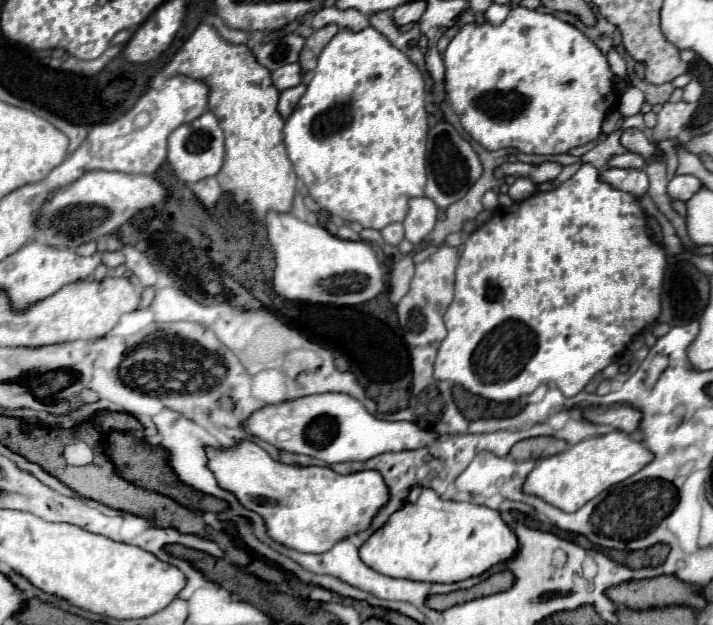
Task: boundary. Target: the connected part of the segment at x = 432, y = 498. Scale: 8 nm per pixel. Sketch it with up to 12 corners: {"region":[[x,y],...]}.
{"region":[[413,487],[361,545],[387,577],[455,583],[507,563],[497,511]]}

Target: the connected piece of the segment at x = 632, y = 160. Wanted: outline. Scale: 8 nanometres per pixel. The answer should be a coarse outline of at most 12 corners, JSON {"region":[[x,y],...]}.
{"region":[[635,153],[613,155],[607,161],[607,169],[645,165],[641,155]]}

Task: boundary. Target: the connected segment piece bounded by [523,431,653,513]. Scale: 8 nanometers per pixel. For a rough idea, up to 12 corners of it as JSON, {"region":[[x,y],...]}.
{"region":[[623,431],[539,459],[523,483],[573,513],[653,455]]}

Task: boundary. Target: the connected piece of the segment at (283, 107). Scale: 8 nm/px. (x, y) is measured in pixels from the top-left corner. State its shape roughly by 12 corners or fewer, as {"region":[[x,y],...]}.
{"region":[[305,85],[285,89],[277,111],[283,119],[295,109]]}

